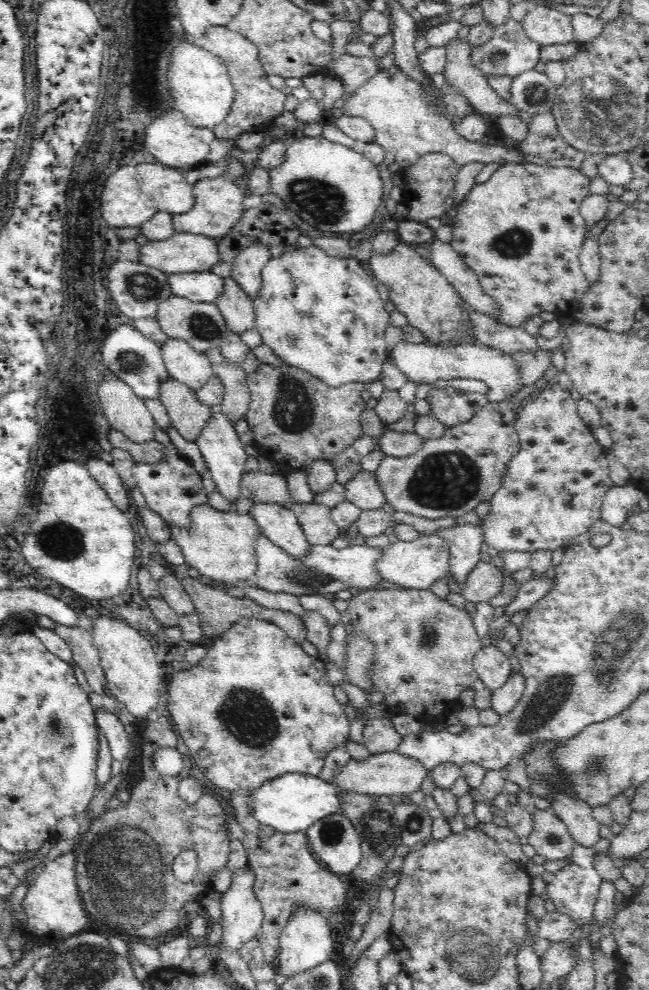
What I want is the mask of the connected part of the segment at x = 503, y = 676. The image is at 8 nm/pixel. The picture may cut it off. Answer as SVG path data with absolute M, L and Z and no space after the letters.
M494 643L476 652L472 666L478 679L492 692L505 686L513 672L509 658Z

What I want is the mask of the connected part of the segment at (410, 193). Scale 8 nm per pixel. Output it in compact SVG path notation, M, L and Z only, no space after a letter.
M428 153L422 155L414 164L403 167L400 175L404 179L402 202L408 207L406 219L425 223L428 218L440 218L445 212L445 205L453 194L457 174L461 166L444 153Z

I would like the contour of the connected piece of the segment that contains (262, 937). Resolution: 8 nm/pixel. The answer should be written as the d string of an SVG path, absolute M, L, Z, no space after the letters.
M232 792L230 804L245 835L243 845L248 853L249 868L256 876L254 893L264 912L262 928L256 938L260 941L266 964L275 967L278 960L279 939L291 917L299 910L314 909L330 919L342 909L349 888L332 871L322 867L312 856L306 831L280 832L254 818L249 807L250 793Z

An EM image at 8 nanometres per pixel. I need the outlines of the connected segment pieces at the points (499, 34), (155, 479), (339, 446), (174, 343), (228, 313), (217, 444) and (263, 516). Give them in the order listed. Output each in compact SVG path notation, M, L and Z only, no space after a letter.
M512 16L506 22L495 27L494 34L487 44L481 44L472 48L472 63L489 79L492 76L516 77L520 74L533 70L540 61L541 44L534 42L524 32L522 20Z
M174 444L163 445L168 456L158 465L138 462L133 469L133 476L137 487L145 496L146 507L159 514L170 527L188 528L190 526L190 512L194 506L208 503L208 496L204 489L201 476L196 472L187 459L181 457Z
M261 363L256 372L247 375L247 379L251 402L245 419L252 431L253 445L259 452L259 456L284 462L286 466L292 466L292 468L298 468L298 466L302 468L310 466L314 460L333 461L336 455L363 438L361 415L366 408L366 403L362 399L362 392L367 390L366 383L350 382L332 387L305 370L285 363L281 367Z
M169 337L161 347L161 353L170 376L178 382L187 384L192 390L196 391L202 388L215 375L207 353L195 351L186 340Z
M231 276L224 278L222 294L215 303L225 318L228 330L242 334L250 328L255 328L254 301Z
M220 410L213 412L211 420L202 430L202 435L197 439L196 445L200 448L200 453L208 465L208 472L212 475L212 480L216 483L218 493L228 500L236 502L241 496L241 481L247 474L244 445L235 430L234 422L228 421L228 417Z
M262 502L254 504L250 513L262 529L263 535L278 545L286 555L300 561L311 552L311 545L291 508Z

